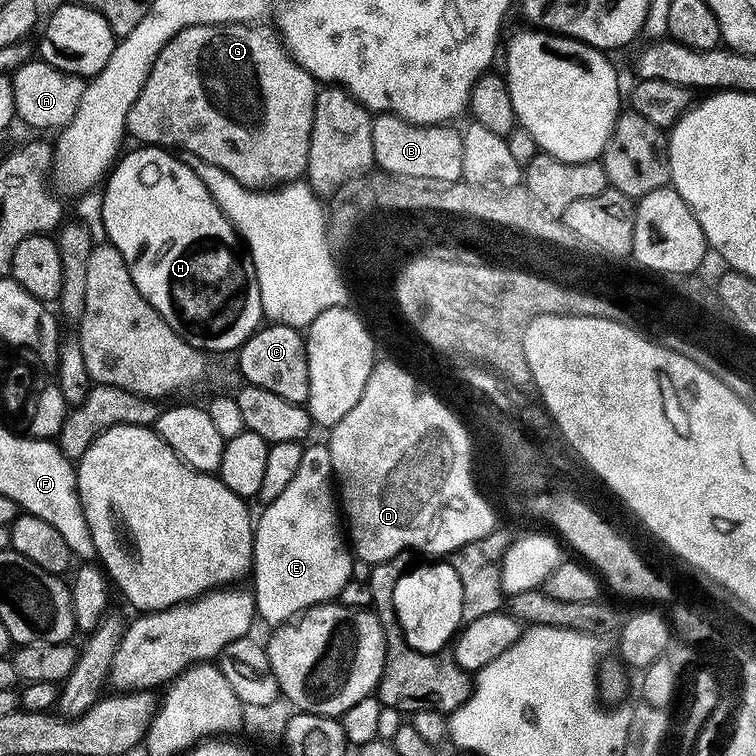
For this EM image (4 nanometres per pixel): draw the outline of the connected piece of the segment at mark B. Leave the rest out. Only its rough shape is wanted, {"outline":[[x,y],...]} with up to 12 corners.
{"outline":[[372,118],[375,167],[450,184],[463,138],[448,124]]}

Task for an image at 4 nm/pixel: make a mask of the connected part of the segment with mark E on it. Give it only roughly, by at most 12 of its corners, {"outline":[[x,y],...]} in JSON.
{"outline":[[327,443],[254,524],[250,581],[279,626],[353,579]]}

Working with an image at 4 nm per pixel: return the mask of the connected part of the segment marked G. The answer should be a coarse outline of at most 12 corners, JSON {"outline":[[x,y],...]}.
{"outline":[[191,24],[129,137],[268,190],[308,171],[318,81],[271,27]]}

